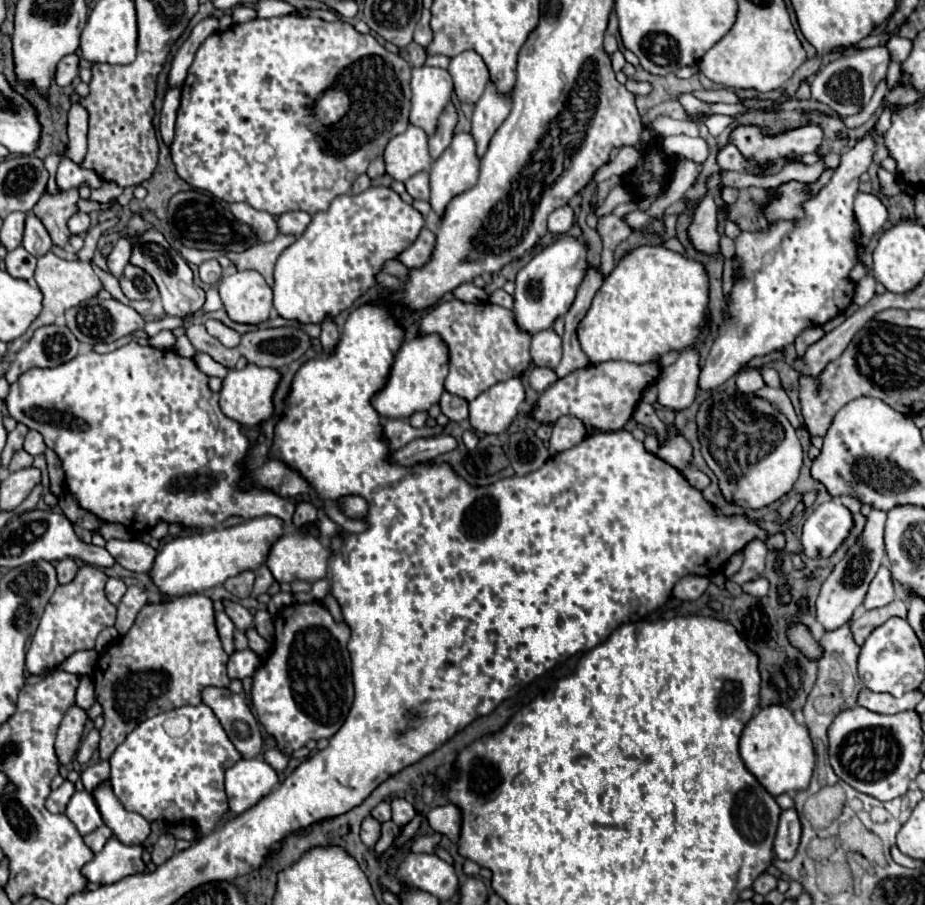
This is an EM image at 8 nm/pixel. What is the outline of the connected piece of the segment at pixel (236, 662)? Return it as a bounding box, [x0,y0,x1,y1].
[227,649,259,679]

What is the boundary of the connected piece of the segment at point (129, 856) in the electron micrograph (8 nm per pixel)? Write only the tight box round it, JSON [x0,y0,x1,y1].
[83,837,145,885]

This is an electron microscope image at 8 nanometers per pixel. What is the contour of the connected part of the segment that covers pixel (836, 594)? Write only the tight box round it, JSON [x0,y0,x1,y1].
[817,511,885,629]

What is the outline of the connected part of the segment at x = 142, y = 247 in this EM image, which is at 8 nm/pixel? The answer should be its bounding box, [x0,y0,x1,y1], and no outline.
[131,231,205,317]

